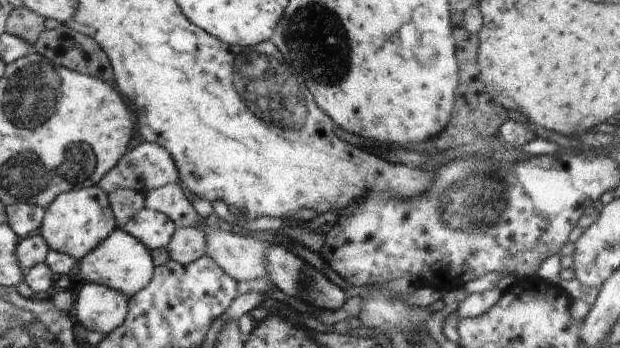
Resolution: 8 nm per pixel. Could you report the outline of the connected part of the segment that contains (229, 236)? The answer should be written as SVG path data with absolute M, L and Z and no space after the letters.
M202 223L199 228L204 230L206 236L206 255L215 261L215 264L228 274L234 281L257 280L257 278L268 278L268 258L266 250L271 248L269 242L262 242L254 238L245 237L232 233L228 227L222 229L211 228Z

